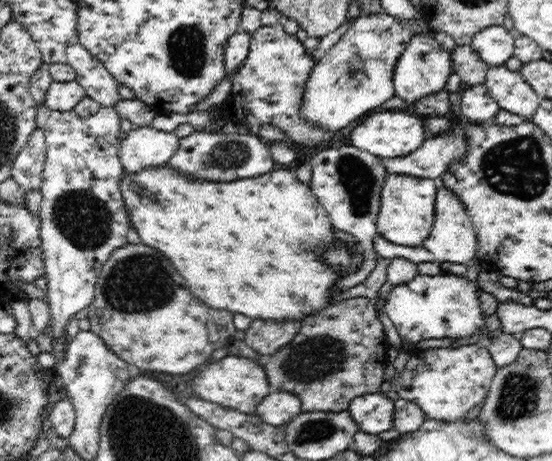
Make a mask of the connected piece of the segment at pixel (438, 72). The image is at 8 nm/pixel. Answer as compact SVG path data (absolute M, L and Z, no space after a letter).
M415 32L413 38L405 44L401 56L397 58L393 72L393 86L397 96L401 96L407 102L415 102L417 98L423 98L425 94L433 94L441 90L447 84L447 78L454 68L451 62L451 52L443 49L438 41L435 41L433 33Z

